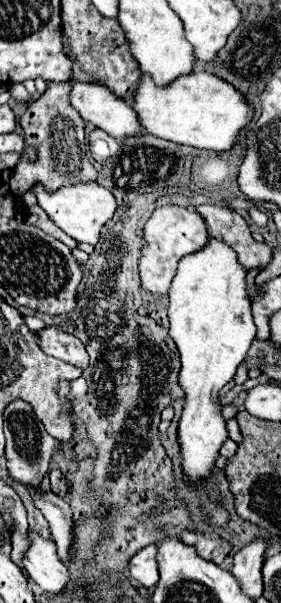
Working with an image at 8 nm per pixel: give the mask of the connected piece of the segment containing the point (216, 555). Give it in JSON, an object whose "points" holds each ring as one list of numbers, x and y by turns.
{"points":[[188,530,182,532,178,538,184,544,194,546,200,558,216,562,216,564,222,564,224,558,228,556,228,552,230,552,230,544,222,538,210,538,210,536,204,536,204,534,198,534,198,532,188,532]]}

